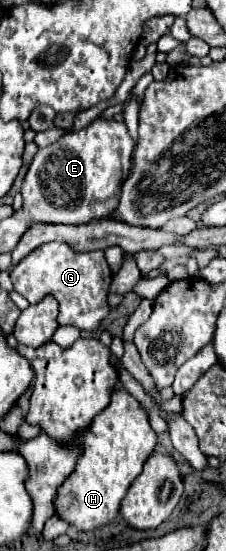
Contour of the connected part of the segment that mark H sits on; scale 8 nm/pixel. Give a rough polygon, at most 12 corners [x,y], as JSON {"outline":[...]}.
{"outline":[[123,387],[91,421],[55,515],[113,523],[157,435]]}

